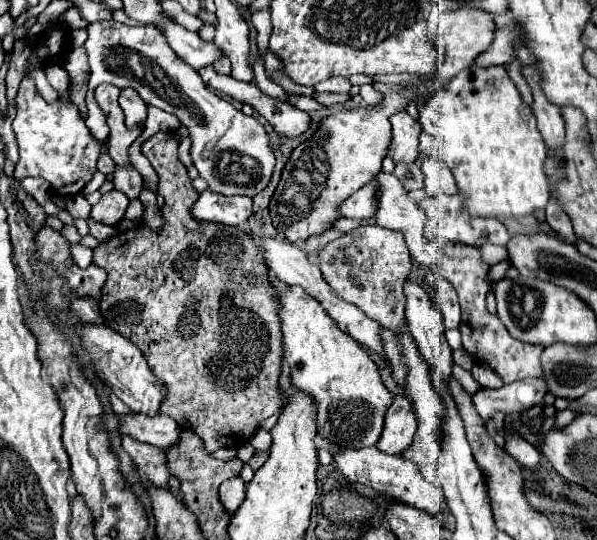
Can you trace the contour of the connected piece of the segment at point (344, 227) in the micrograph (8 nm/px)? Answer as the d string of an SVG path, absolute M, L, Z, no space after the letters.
M341 217L341 219L337 221L335 229L347 233L347 231L351 231L351 229L357 229L357 227L361 227L361 225L369 225L369 223L375 223L375 219L345 219L345 217Z

